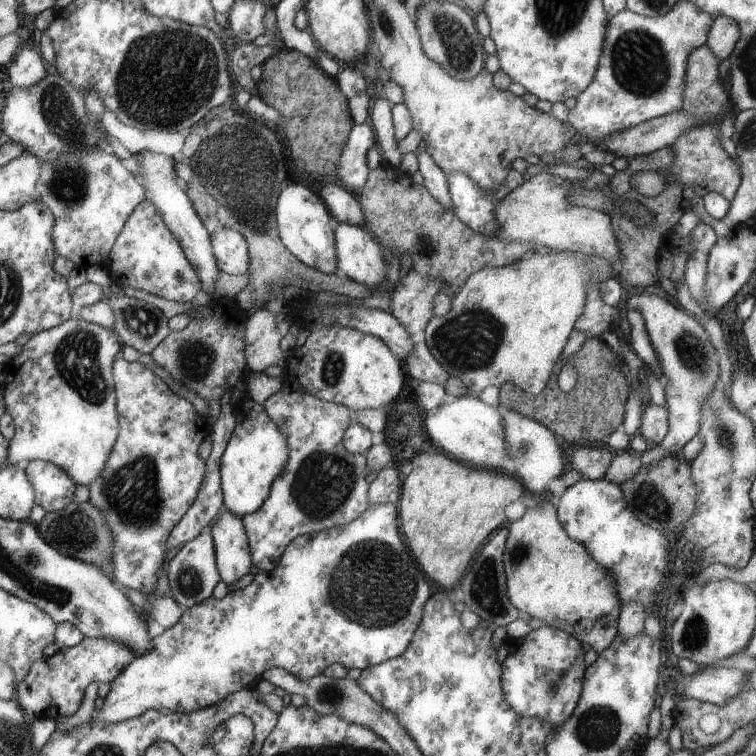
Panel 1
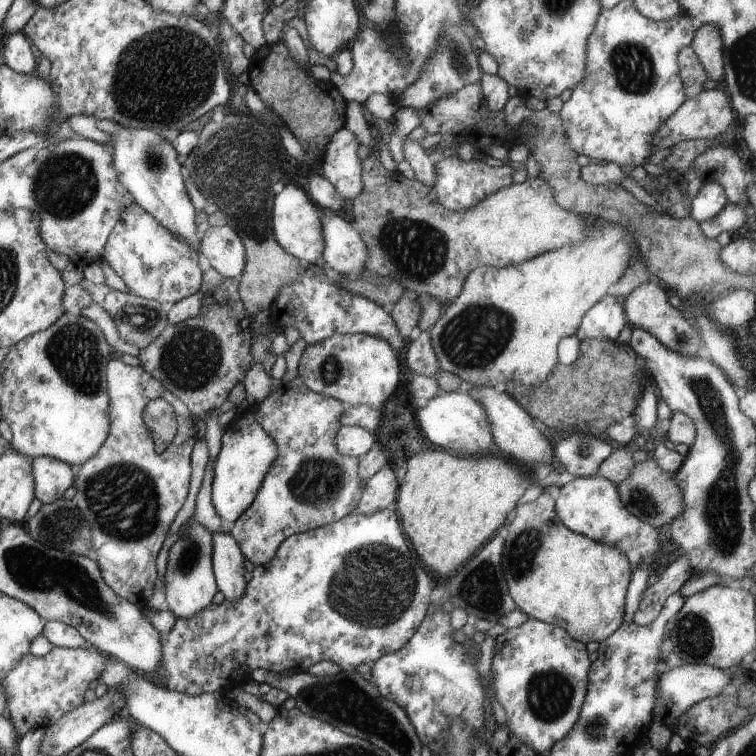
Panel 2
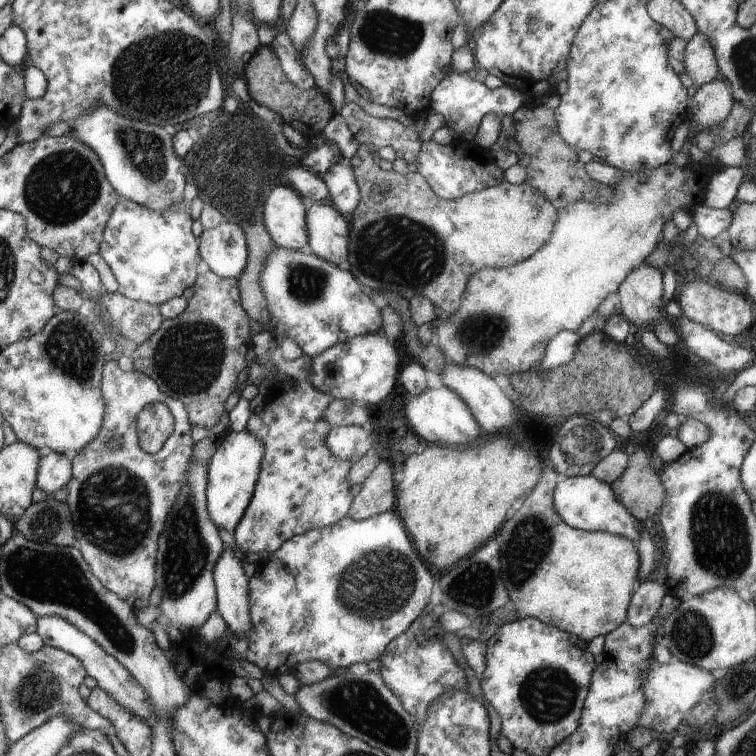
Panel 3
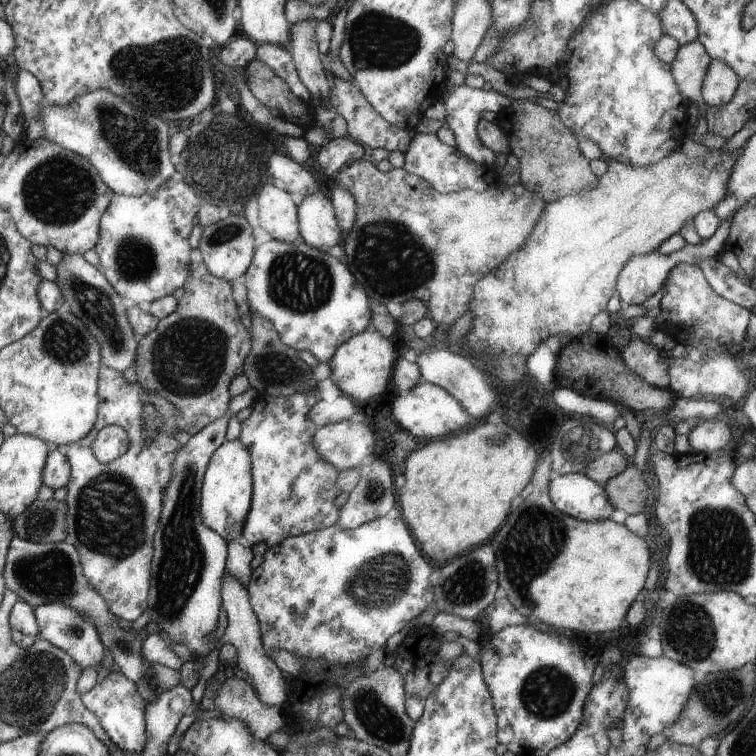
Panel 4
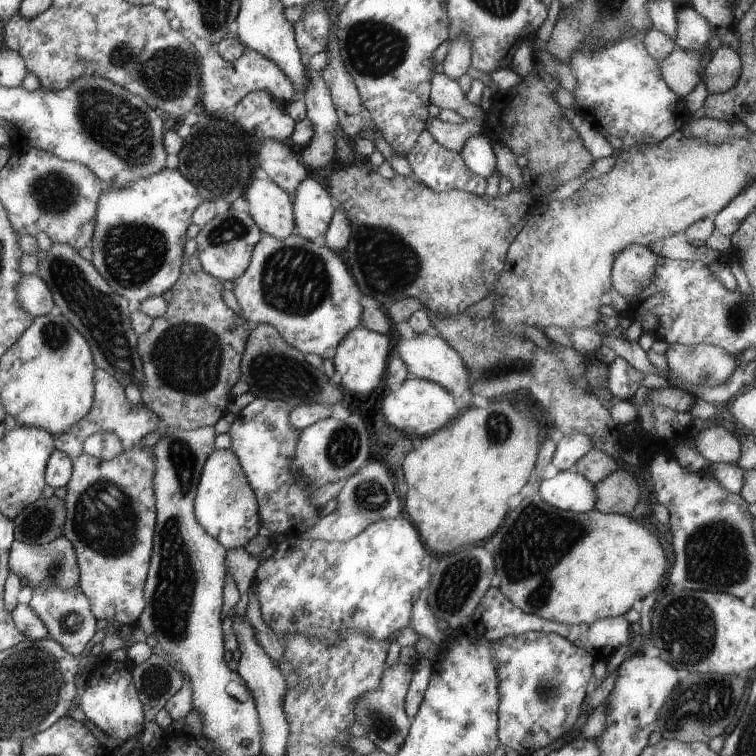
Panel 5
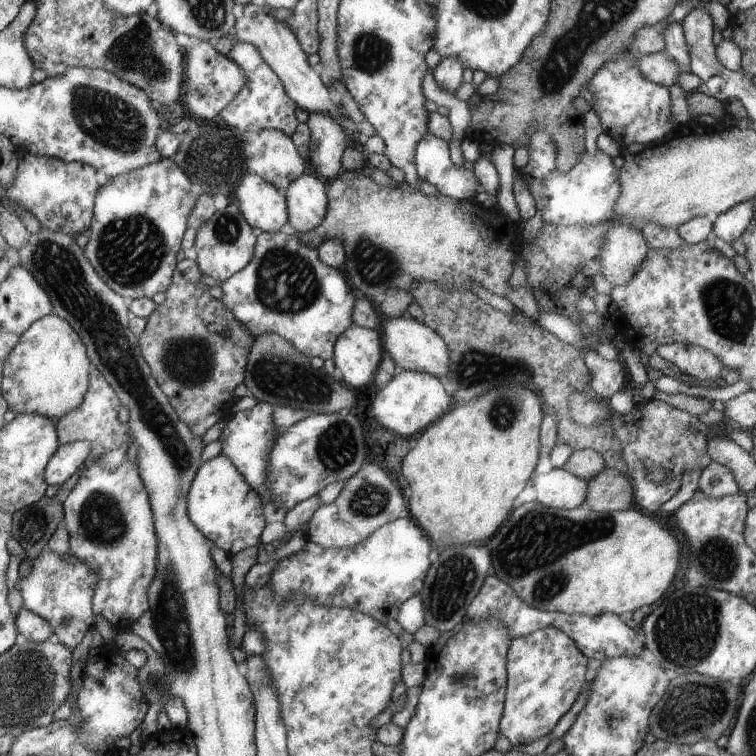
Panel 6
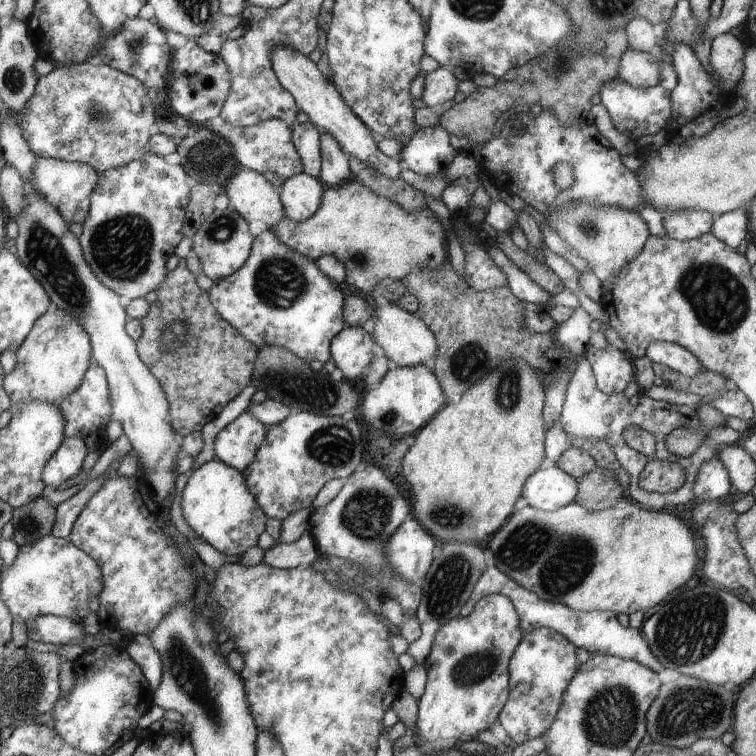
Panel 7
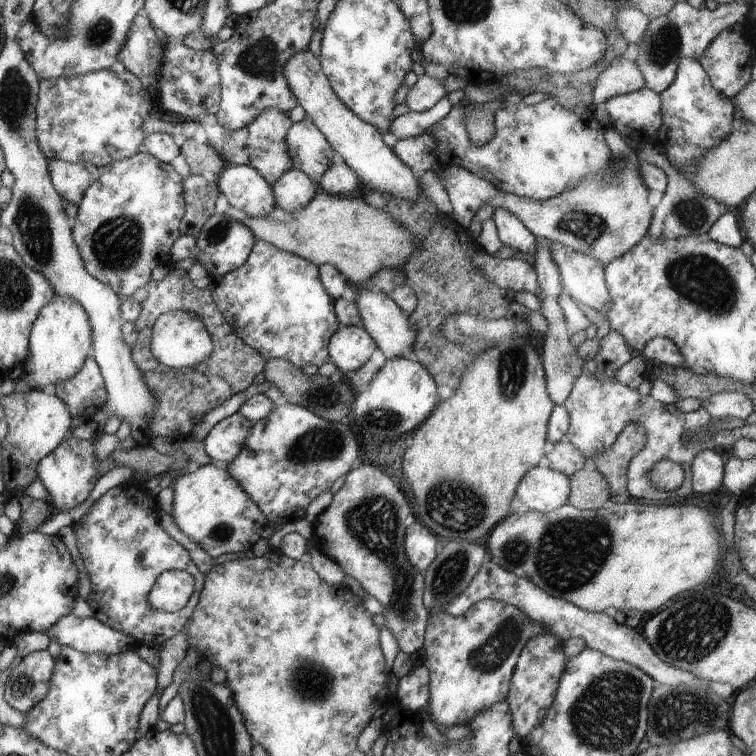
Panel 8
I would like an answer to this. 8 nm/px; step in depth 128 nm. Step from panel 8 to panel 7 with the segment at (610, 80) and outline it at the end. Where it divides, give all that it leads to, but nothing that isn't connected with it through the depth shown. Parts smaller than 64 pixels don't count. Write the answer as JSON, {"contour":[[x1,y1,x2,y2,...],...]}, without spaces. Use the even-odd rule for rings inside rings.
{"contour":[[629,48,621,56,617,78,636,88,648,88,660,84,660,64,655,52]]}

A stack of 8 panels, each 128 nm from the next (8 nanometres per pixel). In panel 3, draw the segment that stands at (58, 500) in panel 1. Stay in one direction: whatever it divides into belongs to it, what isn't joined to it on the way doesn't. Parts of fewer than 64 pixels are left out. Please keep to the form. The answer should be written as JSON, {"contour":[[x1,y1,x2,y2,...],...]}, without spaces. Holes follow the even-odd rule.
{"contour":[[52,451,42,458,37,486,47,496,67,486,71,479,73,479,73,468,66,454]]}

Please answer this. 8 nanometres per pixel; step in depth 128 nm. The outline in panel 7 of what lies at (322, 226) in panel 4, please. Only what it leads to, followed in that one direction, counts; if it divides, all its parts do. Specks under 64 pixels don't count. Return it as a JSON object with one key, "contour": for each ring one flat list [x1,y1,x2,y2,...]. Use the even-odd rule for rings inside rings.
{"contour":[[305,172,292,176,281,187,286,218,294,222,308,220,322,204,325,186,319,178]]}

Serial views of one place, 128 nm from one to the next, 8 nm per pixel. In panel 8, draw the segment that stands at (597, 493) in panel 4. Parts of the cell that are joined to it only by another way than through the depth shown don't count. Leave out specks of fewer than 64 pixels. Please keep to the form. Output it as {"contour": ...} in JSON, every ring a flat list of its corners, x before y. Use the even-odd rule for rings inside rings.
{"contour":[[534,467,532,470,526,472,526,476,518,484,518,504,526,504,529,510,534,510,542,513,549,513,562,505,569,502,569,496,571,491,570,478,558,470]]}

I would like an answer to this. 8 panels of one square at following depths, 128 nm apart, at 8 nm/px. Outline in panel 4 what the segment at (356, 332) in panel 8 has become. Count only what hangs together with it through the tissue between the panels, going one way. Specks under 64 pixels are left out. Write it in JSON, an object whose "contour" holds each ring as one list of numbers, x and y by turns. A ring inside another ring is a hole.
{"contour":[[374,330,364,331,337,348,336,354,328,362,329,378,344,395,349,396,355,402,374,398,386,390,392,368,394,368,394,360,396,360,396,354,394,354,394,346,390,344,390,340,386,340,385,336]]}

